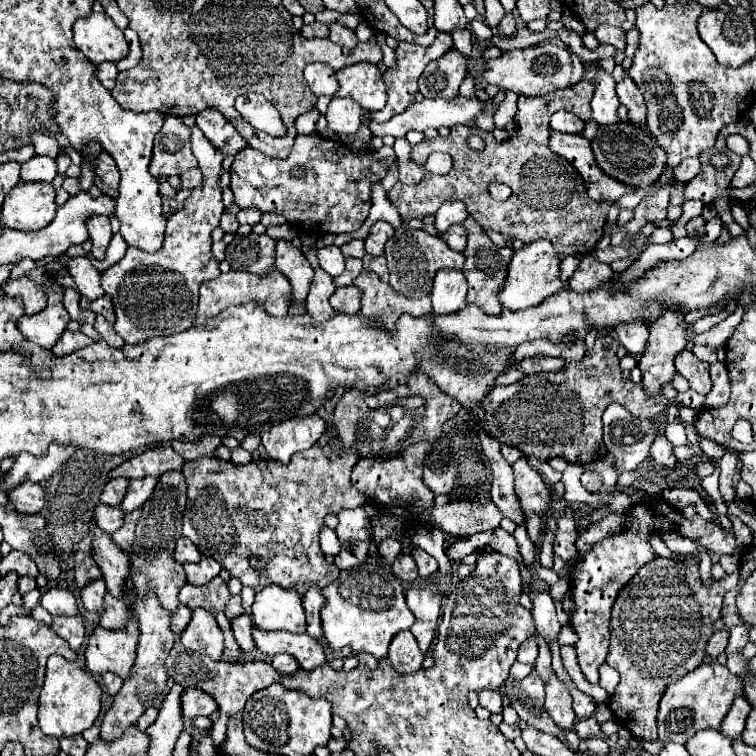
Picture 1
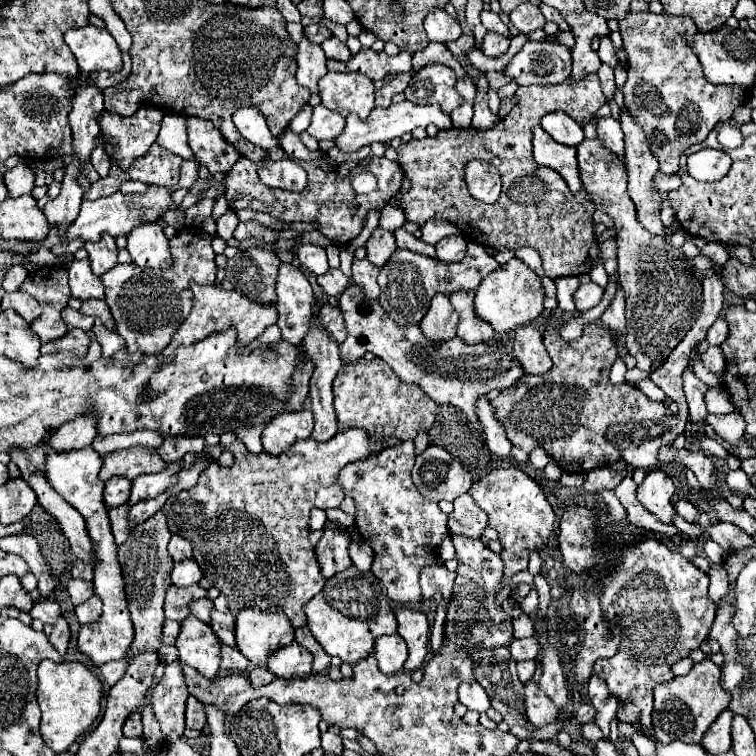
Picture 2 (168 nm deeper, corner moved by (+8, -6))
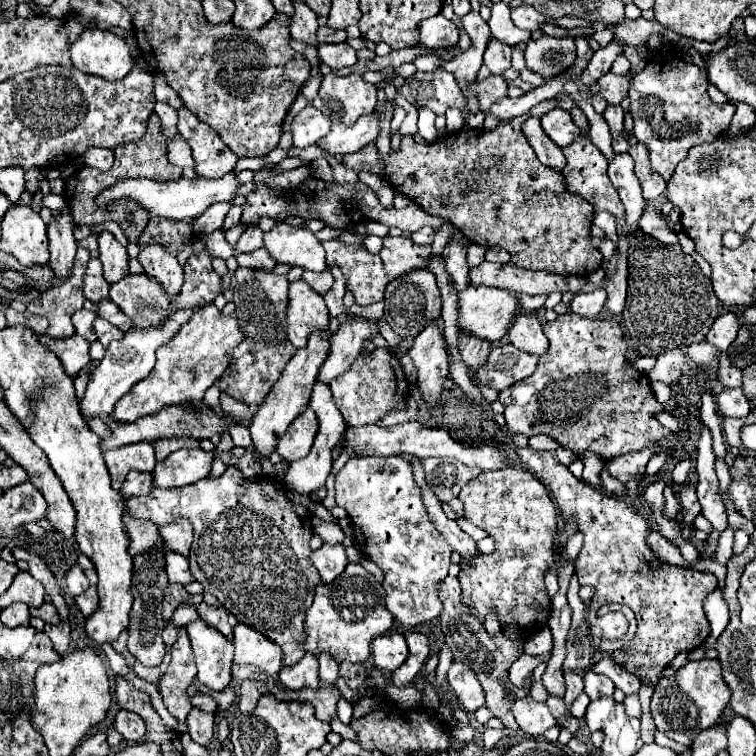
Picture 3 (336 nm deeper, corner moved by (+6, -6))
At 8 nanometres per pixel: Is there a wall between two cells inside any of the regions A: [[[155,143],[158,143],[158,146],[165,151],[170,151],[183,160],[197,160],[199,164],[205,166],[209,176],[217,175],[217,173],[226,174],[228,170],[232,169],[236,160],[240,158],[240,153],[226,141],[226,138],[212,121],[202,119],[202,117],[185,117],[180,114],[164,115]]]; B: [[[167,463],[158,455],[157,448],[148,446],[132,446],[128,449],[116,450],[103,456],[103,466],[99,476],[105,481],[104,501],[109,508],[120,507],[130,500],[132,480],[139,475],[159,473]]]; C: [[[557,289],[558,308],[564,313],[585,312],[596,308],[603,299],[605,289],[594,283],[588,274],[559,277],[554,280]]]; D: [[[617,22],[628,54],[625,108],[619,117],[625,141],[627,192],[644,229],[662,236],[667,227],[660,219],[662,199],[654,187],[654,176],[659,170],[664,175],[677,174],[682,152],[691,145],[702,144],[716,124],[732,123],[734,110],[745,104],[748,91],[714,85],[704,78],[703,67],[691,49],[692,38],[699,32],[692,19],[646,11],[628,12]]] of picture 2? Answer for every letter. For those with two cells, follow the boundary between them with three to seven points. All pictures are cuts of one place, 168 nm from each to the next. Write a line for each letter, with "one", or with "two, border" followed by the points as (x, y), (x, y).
A: two, border (185, 117), (187, 145), (195, 158)
B: two, border (131, 480), (126, 476), (115, 475), (105, 482)
C: two, border (579, 277), (578, 286), (573, 293), (572, 299), (576, 312)
D: two, border (624, 108), (641, 127), (647, 140), (648, 149), (659, 169)

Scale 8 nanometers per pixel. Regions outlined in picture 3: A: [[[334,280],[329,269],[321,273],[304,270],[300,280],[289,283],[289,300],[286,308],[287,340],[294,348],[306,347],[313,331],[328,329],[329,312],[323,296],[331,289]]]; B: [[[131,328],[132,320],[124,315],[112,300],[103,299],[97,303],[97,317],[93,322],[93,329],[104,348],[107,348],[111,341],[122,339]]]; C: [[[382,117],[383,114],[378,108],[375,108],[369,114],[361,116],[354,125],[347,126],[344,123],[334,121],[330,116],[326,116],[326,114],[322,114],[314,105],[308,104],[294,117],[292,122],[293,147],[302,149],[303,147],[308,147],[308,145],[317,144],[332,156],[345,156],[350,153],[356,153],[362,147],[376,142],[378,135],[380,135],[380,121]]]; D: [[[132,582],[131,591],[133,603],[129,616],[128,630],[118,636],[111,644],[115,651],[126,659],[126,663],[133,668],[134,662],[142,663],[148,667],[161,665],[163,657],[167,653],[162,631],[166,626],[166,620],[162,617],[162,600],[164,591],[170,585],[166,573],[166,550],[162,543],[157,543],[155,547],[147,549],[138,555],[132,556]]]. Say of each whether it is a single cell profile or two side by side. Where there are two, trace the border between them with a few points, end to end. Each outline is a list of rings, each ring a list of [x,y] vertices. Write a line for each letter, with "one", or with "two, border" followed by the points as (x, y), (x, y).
A: two, border (301, 279), (305, 280), (322, 296)
B: two, border (97, 317), (104, 318), (124, 332)
C: two, border (334, 121), (329, 131), (317, 144)
D: two, border (127, 630), (126, 648), (137, 661)

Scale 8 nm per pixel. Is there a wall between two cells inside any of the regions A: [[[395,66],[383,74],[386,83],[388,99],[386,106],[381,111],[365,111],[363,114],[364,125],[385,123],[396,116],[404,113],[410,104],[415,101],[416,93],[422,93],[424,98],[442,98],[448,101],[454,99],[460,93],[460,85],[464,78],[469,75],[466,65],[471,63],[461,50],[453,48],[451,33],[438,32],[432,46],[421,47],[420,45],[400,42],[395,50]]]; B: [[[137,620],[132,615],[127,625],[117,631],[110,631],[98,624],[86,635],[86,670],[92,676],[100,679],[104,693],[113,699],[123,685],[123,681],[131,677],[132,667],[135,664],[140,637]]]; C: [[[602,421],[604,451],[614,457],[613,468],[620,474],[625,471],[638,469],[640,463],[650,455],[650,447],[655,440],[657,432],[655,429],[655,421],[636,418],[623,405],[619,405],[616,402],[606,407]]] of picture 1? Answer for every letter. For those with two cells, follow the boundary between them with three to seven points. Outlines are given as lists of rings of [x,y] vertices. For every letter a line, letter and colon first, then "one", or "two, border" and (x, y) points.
A: two, border (453, 48), (434, 58), (423, 69), (418, 77), (419, 91)
B: two, border (99, 678), (105, 672), (113, 672), (123, 680)
C: one

